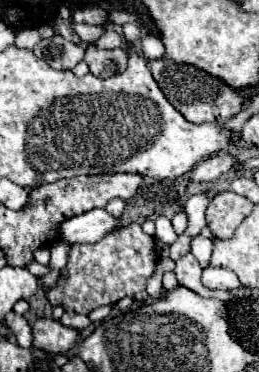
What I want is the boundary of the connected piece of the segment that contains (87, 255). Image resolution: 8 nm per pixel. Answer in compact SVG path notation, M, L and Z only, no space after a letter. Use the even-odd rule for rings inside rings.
M132 222L118 232L106 234L94 244L74 244L68 252L64 278L60 278L54 288L46 288L46 298L52 306L62 304L66 310L78 314L90 314L94 308L114 304L124 296L148 300L150 296L146 294L146 280L154 274L156 264L156 238L148 236L140 224Z

